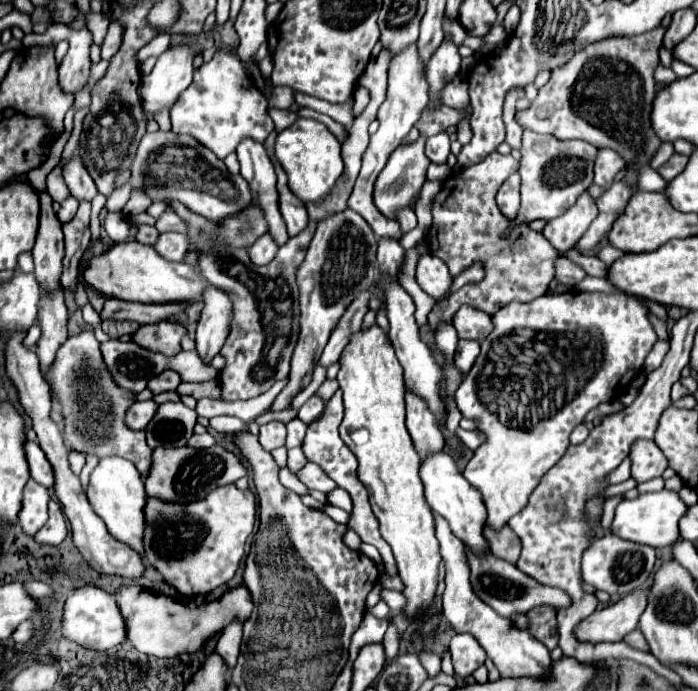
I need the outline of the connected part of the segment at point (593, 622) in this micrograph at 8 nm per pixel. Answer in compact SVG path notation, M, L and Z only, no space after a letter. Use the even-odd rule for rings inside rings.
M633 591L615 603L597 609L575 627L579 643L615 643L637 627L647 605L647 591Z

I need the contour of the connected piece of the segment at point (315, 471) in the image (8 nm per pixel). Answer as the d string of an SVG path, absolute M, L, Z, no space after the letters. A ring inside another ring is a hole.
M307 463L305 467L301 467L295 475L297 475L297 479L299 479L301 483L305 483L309 489L317 489L317 491L323 491L323 493L335 489L335 483L333 483L315 463Z

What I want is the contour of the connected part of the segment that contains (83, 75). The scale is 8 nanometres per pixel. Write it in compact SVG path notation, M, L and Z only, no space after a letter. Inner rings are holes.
M71 29L69 37L69 51L59 65L59 85L65 93L77 95L89 83L89 47L91 47L91 33L89 29Z

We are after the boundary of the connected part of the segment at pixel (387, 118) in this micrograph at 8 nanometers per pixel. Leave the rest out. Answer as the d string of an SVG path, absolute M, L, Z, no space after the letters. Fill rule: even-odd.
M417 45L407 47L407 51L399 53L391 65L389 65L389 89L387 89L387 99L383 101L383 105L379 107L379 129L375 135L371 135L371 143L367 147L367 151L363 153L363 165L359 171L359 177L355 181L353 193L349 197L349 209L357 211L359 215L363 215L363 219L367 219L367 223L371 225L371 229L375 231L377 237L393 237L399 239L401 237L401 229L399 225L381 215L379 209L373 203L373 189L375 189L375 179L381 173L381 169L385 167L389 155L403 143L403 139L409 135L411 127L421 119L423 109L429 103L429 95L427 95L427 81L423 77L423 65L419 63L419 55L417 55Z

